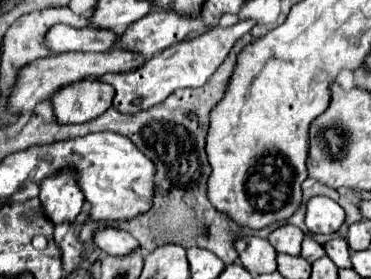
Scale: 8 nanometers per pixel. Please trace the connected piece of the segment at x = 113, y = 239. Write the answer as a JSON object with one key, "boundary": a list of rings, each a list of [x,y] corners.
{"boundary":[[[108,226],[108,228],[102,228],[100,232],[96,232],[94,242],[110,256],[126,256],[128,252],[138,250],[136,244],[140,244],[128,232],[114,228],[114,226]]]}

